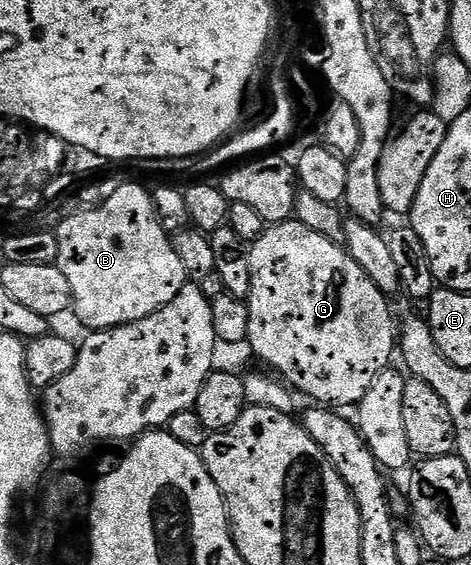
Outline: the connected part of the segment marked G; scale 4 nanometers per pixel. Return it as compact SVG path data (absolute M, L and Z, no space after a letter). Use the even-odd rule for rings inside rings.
M291 218L282 224L269 225L262 236L249 245L249 250L252 284L248 297L250 306L248 334L246 335L248 348L251 348L268 367L275 368L279 372L277 375L291 389L299 388L304 395L311 396L314 399L311 401L322 406L342 406L338 404L357 406L364 398L364 394L368 394L368 386L372 386L372 378L376 378L380 370L391 367L393 360L390 359L393 356L395 359L396 356L396 316L394 320L393 314L390 313L391 301L378 289L376 282L372 282L372 278L368 278L368 274L364 274L364 270L360 270L360 266L352 262L352 258L346 253L341 243L330 240L324 234L304 226L299 220Z

